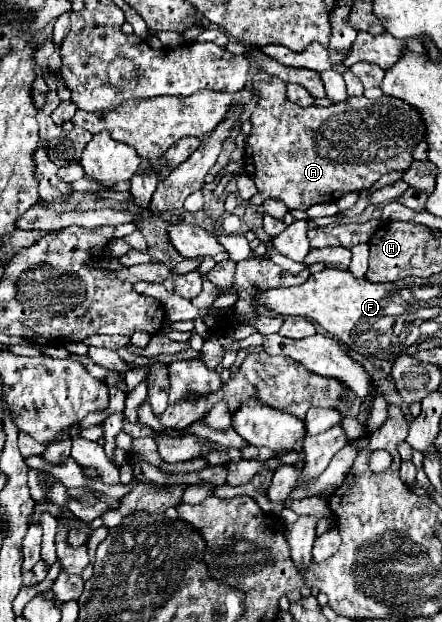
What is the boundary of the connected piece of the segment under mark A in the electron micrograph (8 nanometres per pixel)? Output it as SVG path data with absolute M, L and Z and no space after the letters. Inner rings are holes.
M257 73L253 81L253 89L261 91L261 99L251 115L253 129L247 137L245 145L245 171L253 177L259 195L253 195L249 201L251 205L263 205L269 197L281 199L289 209L309 209L317 203L335 203L343 193L357 191L363 187L371 187L379 181L381 175L389 171L405 171L413 163L411 149L425 139L425 125L421 121L421 115L407 105L401 99L395 97L379 97L379 99L367 99L367 97L349 97L343 103L333 103L329 107L299 107L291 105L285 97L285 81L279 77L273 77L269 73ZM387 123L403 123L407 127L413 127L409 133L409 139L403 139L401 143L395 143L391 137L383 137L383 131L391 131Z

